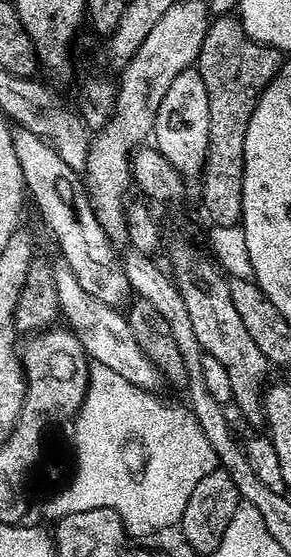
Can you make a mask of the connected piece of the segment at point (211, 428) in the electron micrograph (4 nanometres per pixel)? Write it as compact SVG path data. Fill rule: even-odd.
M126 246L121 253L121 262L127 275L130 290L138 296L140 300L145 300L153 307L159 315L163 316L167 325L171 328L171 335L178 344L179 355L183 358L183 367L187 370L187 402L190 412L192 412L203 433L207 435L207 441L210 443L212 450L216 455L229 453L229 449L242 449L242 444L233 437L229 419L224 411L226 409L222 402L219 402L211 395L207 389L206 380L203 374L203 361L205 352L195 336L195 330L192 328L191 315L188 314L187 307L184 306L183 297L179 295L176 282L153 261L153 257L148 253L139 251L133 246Z

